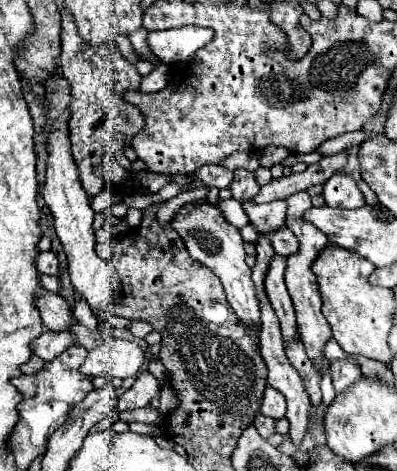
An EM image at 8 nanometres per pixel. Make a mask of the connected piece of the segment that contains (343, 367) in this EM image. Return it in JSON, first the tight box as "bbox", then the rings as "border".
{"bbox":[331,359,361,393],"border":[[[339,359],[331,363],[331,375],[333,375],[333,387],[337,383],[335,393],[343,393],[347,387],[351,387],[355,381],[361,379],[359,365],[353,359]]]}

